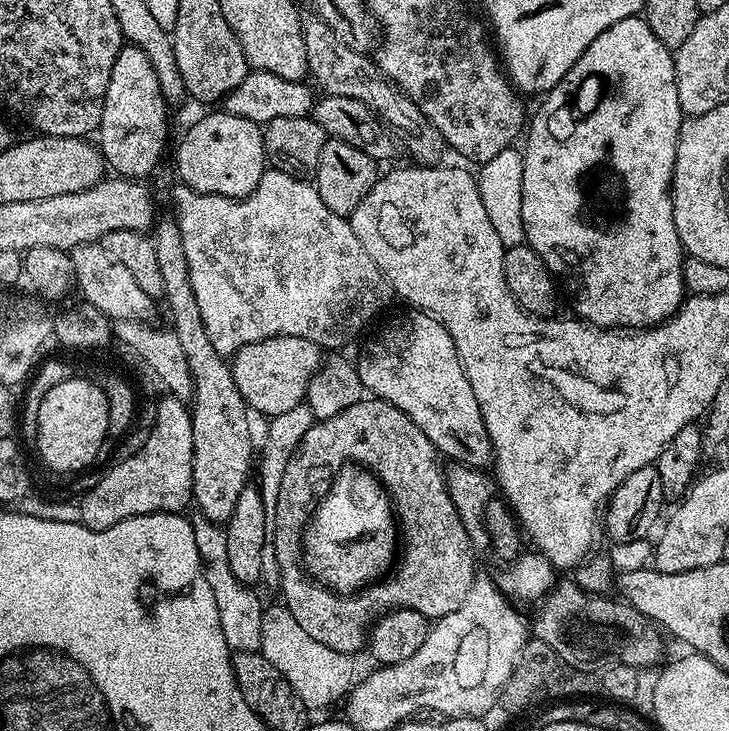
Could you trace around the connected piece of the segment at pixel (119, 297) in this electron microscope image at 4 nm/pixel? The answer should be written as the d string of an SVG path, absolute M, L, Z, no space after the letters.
M99 242L95 244L83 244L71 249L72 272L75 276L74 284L85 301L94 305L109 321L118 320L142 320L145 322L153 319L156 312L157 301L150 294L146 294L138 287L138 282L128 271L106 250L102 250Z

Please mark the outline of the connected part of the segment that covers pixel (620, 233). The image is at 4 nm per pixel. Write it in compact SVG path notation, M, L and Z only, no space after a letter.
M642 18L623 20L610 30L602 30L590 46L570 66L570 70L543 97L536 117L531 117L526 128L528 145L523 145L522 155L522 222L524 223L524 239L546 262L553 277L562 281L562 288L568 291L572 299L572 308L577 317L585 324L597 324L599 328L619 328L621 330L635 330L637 328L652 328L663 320L669 320L675 312L679 312L680 305L686 299L684 286L684 245L678 238L678 230L674 226L672 213L672 171L676 161L676 147L678 134L682 123L682 113L678 102L678 86L676 85L676 62L673 49L662 42L658 42L658 34L650 30L650 26Z

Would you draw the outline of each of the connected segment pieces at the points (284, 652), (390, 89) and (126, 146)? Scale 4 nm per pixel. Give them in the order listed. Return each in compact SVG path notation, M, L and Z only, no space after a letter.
M282 604L272 607L269 605L263 609L262 642L259 651L281 672L282 678L290 682L294 694L298 694L298 698L302 698L302 702L310 710L328 708L336 703L339 705L358 679L355 659L352 656L330 650L330 646L310 638L310 634L302 631L302 626L294 619L294 614L290 614Z
M308 10L300 17L302 34L306 42L306 62L308 63L308 76L316 79L315 87L321 93L329 96L353 96L358 98L366 107L375 112L376 117L385 128L389 129L395 143L400 144L413 156L415 163L420 166L436 166L446 153L446 145L442 134L418 110L418 106L406 95L393 80L381 72L371 55L355 52L322 22L322 18L315 12Z
M125 43L118 58L114 58L114 70L110 70L110 86L106 86L106 98L102 106L102 118L98 129L98 147L105 165L120 178L148 178L160 164L164 147L168 144L169 105L158 86L158 74L150 66L150 58L138 50L138 46Z

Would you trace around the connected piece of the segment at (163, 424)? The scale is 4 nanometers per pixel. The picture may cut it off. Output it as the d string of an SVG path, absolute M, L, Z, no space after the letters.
M171 394L156 408L156 421L144 440L144 445L133 456L120 460L84 497L78 500L80 505L80 523L95 532L104 532L118 521L131 516L154 514L155 512L183 513L190 504L192 495L192 471L194 470L194 430L189 405Z

